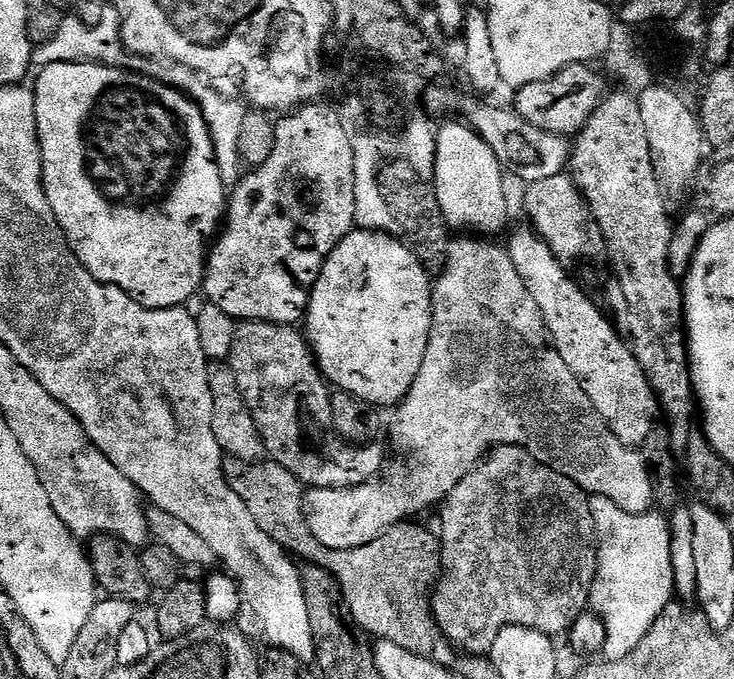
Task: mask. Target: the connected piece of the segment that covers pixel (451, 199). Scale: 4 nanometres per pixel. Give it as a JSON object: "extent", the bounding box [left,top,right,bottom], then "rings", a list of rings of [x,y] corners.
{"extent":[432,122,508,236],"rings":[[[450,122],[436,135],[433,151],[432,185],[449,229],[470,230],[472,234],[491,236],[503,230],[508,220],[508,202],[504,188],[504,169],[490,146],[465,123]]]}

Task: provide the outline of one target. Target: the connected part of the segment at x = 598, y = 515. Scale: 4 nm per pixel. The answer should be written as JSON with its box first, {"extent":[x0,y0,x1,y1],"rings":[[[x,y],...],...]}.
{"extent":[588,496,674,660],"rings":[[[594,496],[590,499],[590,514],[594,514],[596,527],[596,577],[588,599],[591,611],[606,626],[604,660],[626,658],[646,637],[654,622],[674,600],[674,566],[670,566],[670,520],[667,515],[653,510],[642,514],[630,514],[622,506],[614,506],[610,498]]]}

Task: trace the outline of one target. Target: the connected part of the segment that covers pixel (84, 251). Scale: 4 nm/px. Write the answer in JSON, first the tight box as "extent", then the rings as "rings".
{"extent":[34,61,226,308],"rings":[[[66,61],[61,64],[45,64],[39,71],[40,77],[37,78],[36,84],[34,83],[34,91],[36,129],[44,167],[44,189],[50,202],[50,210],[54,210],[54,218],[66,234],[68,245],[74,250],[78,262],[82,262],[82,266],[86,266],[88,273],[98,282],[122,290],[131,300],[144,308],[178,308],[187,305],[189,303],[187,300],[195,292],[201,291],[210,241],[221,231],[222,221],[226,216],[226,187],[219,173],[214,142],[211,140],[202,110],[187,93],[152,77],[137,75],[122,68]]]}

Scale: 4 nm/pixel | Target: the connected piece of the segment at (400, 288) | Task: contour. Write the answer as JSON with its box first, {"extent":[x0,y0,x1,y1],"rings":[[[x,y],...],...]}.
{"extent":[306,230,432,406],"rings":[[[353,230],[326,258],[320,271],[320,277],[308,294],[308,310],[306,313],[306,339],[316,357],[316,363],[324,373],[325,381],[333,389],[349,392],[366,402],[377,406],[384,404],[399,405],[406,398],[410,386],[414,386],[414,378],[418,378],[418,370],[422,370],[422,358],[426,358],[426,342],[430,342],[430,326],[432,325],[432,286],[430,273],[420,264],[420,260],[404,245],[404,241],[395,235],[385,232],[369,232],[367,230]]]}

